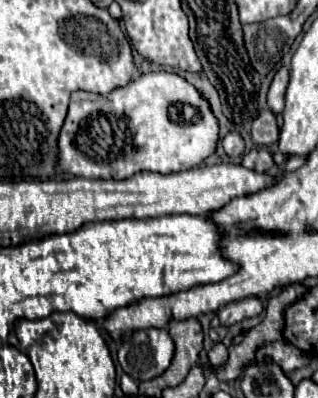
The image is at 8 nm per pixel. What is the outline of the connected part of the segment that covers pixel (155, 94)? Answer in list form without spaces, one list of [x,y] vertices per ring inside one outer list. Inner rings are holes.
[[[169,71],[139,75],[133,83],[119,87],[107,95],[75,91],[69,103],[69,115],[59,135],[59,167],[71,175],[85,175],[87,179],[129,179],[137,171],[173,173],[193,169],[211,157],[221,141],[219,121],[211,111],[209,101],[181,75]],[[173,103],[189,103],[201,115],[199,123],[175,123],[169,119],[169,107]]]

